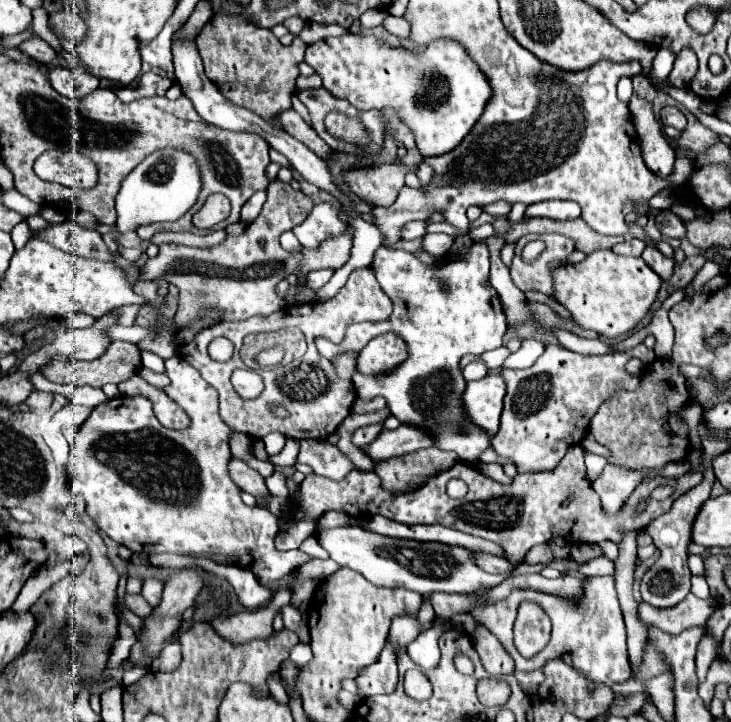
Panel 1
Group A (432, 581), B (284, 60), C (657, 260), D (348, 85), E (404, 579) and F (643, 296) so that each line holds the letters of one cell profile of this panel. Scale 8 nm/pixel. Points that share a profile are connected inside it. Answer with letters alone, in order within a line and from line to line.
A E
B
C
D
F

